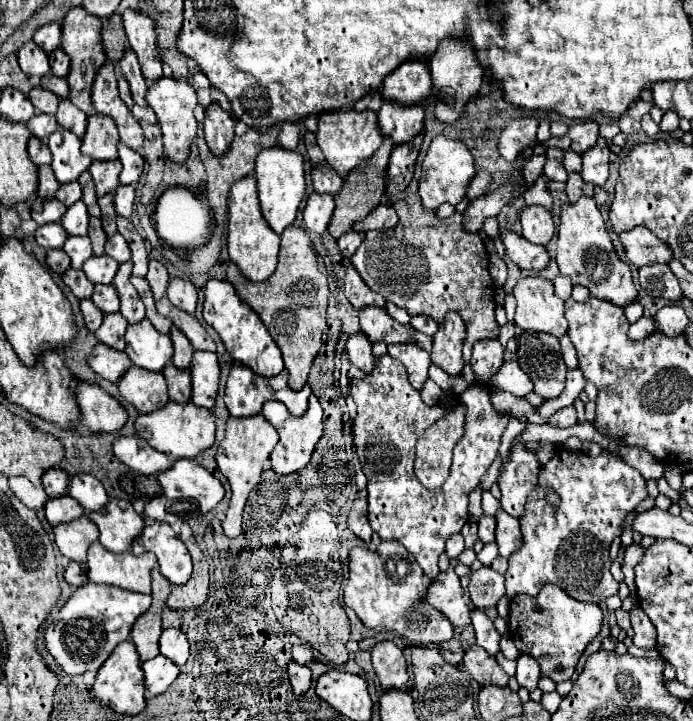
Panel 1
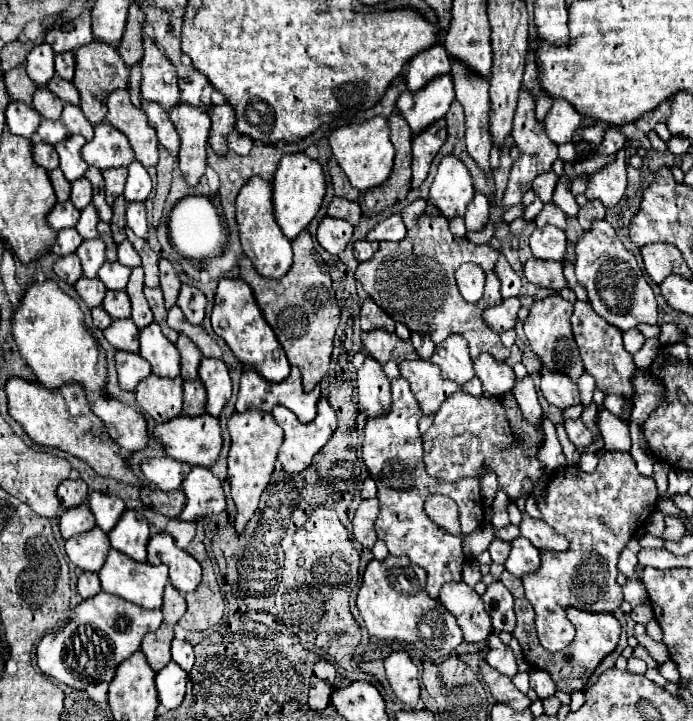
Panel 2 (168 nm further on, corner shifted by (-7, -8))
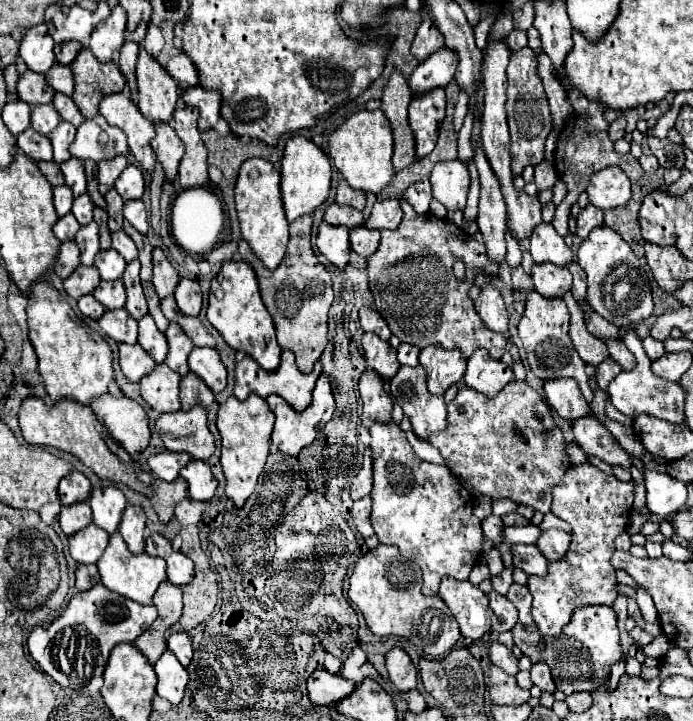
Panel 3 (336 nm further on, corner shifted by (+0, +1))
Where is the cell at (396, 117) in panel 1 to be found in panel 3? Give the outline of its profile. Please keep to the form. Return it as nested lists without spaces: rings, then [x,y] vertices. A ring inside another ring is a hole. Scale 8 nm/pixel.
[[[443,47],[441,51],[429,55],[425,63],[417,65],[413,75],[409,77],[411,93],[417,97],[449,85],[455,77],[455,69],[457,69],[457,55],[453,55],[453,51]]]

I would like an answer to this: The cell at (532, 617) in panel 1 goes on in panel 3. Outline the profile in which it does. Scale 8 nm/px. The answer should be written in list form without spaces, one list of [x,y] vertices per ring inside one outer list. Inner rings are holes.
[[[513,583],[507,597],[519,611],[519,621],[511,629],[515,645],[523,651],[523,655],[531,659],[531,663],[539,663],[539,661],[547,663],[551,667],[551,675],[555,679],[557,689],[561,689],[565,695],[571,695],[573,691],[595,691],[605,681],[611,665],[623,659],[619,647],[617,617],[611,607],[607,605],[579,607],[573,611],[573,617],[565,625],[563,635],[559,635],[557,639],[545,639],[543,635],[539,635],[537,625],[529,615],[529,607],[531,607],[529,589],[525,585]]]

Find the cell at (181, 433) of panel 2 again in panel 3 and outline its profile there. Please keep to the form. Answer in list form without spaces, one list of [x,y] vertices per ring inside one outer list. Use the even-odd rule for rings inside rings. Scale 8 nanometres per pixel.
[[[203,407],[163,413],[155,423],[155,431],[169,451],[185,451],[201,461],[207,461],[215,451],[213,435],[207,427],[207,411]]]

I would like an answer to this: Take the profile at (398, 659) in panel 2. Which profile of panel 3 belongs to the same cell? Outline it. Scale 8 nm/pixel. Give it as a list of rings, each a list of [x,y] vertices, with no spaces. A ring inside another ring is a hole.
[[[393,647],[385,655],[385,659],[387,659],[385,665],[389,671],[389,679],[393,681],[393,685],[399,691],[409,691],[409,689],[417,687],[417,669],[411,663],[411,657],[403,649]]]

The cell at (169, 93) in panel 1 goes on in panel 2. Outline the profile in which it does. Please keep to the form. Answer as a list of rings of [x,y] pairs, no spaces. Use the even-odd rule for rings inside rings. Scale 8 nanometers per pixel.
[[[178,104],[170,108],[170,120],[180,134],[180,172],[188,186],[196,186],[206,170],[206,140],[210,132],[210,116],[200,108],[192,108],[186,104]]]

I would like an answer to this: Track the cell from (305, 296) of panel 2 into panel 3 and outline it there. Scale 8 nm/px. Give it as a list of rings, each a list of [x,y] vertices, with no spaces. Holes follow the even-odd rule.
[[[303,215],[289,225],[291,237],[287,253],[283,263],[275,271],[261,265],[259,259],[249,249],[249,245],[243,239],[239,241],[239,255],[243,255],[243,261],[253,267],[259,281],[261,299],[273,317],[279,347],[295,353],[297,367],[303,373],[311,373],[315,361],[319,361],[327,345],[327,311],[333,303],[331,277],[311,249],[311,225],[313,225],[311,215]]]

